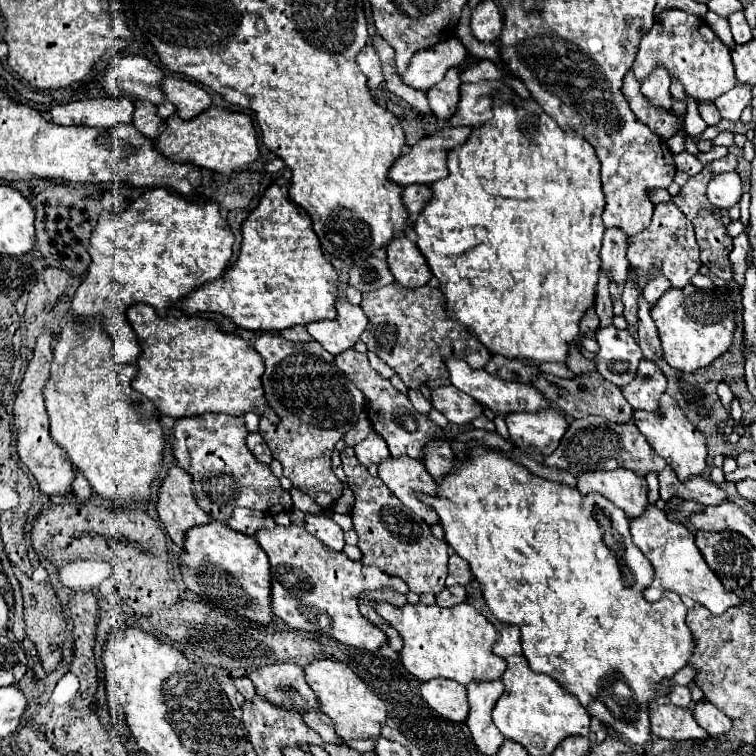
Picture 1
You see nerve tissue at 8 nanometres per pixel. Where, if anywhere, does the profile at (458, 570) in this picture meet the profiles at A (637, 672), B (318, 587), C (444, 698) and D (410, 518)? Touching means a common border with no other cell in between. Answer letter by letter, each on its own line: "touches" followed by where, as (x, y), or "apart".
A: touches (464, 559)
B: apart
C: apart
D: touches (447, 569)

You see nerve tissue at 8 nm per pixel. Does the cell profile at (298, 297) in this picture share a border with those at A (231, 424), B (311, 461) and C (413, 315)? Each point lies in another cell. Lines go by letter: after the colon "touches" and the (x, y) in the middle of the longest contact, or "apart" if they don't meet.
A: apart
B: touches (271, 332)
C: apart

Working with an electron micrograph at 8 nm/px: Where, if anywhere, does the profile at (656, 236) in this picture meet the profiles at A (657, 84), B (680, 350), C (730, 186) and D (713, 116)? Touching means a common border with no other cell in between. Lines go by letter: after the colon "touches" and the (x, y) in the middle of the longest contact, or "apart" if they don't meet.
A: apart
B: touches (681, 287)
C: apart
D: apart

